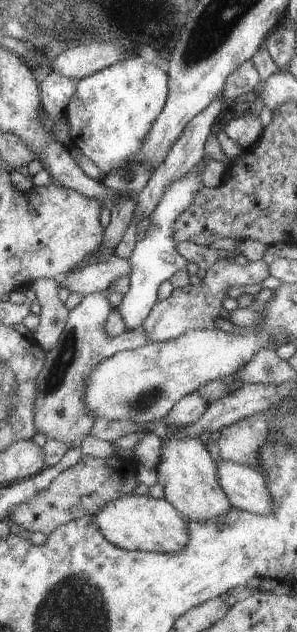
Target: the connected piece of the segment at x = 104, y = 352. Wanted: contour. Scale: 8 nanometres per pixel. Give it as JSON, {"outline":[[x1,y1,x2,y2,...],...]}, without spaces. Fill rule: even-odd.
{"outline":[[107,288,99,292,85,294,83,299,81,299,81,303,75,305,71,311,68,311,66,327,63,333,61,333,59,341,49,351,46,351,42,369,36,376,34,425,36,432,45,435,47,440,58,440,62,443,69,444,76,439,85,438,90,433,96,420,94,414,92,412,89,413,85,405,86,380,90,377,90,374,93,374,93,371,100,365,101,361,112,357,120,350,133,350,149,342,141,326,134,330,127,330,117,336,107,334,106,322,109,313,112,311,108,297,110,293,111,291]]}

